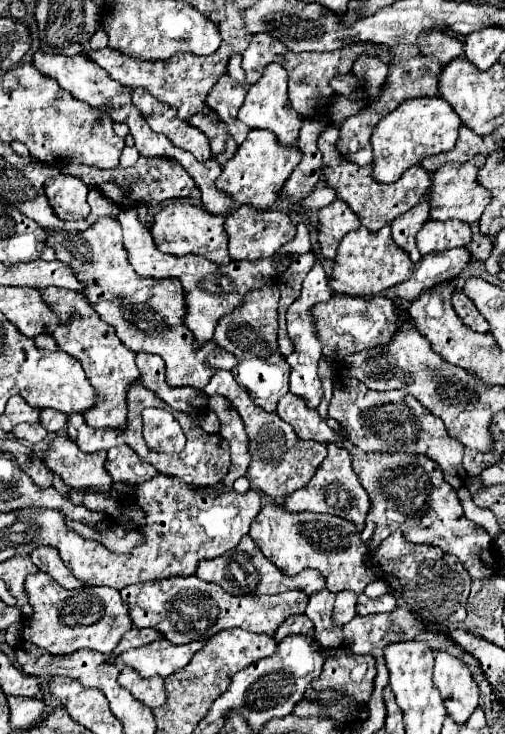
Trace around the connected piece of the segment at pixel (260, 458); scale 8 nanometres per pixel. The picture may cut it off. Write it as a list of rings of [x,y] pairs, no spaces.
[[[231,371],[215,373],[215,377],[209,381],[209,385],[203,391],[209,397],[219,393],[235,401],[235,409],[245,421],[245,429],[251,439],[249,443],[251,465],[247,477],[253,489],[261,489],[261,493],[277,501],[283,501],[283,497],[291,495],[293,491],[307,487],[307,483],[311,481],[311,477],[327,457],[327,445],[319,445],[317,441],[301,441],[291,429],[291,425],[287,425],[277,413],[263,413],[263,409],[255,409],[255,403],[251,401],[251,397],[247,397],[245,389],[239,389],[235,377],[231,377]]]

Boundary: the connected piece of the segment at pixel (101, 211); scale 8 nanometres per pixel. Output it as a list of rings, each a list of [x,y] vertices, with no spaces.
[[[90,189],[87,196],[87,202],[91,208],[91,212],[88,217],[90,225],[96,222],[98,218],[106,215],[117,219],[120,212],[120,207],[118,205],[109,201],[109,199],[99,197],[99,195],[101,195],[101,193],[97,193],[96,189]]]

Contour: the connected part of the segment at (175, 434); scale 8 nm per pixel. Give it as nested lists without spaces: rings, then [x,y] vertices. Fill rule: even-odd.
[[[157,407],[143,409],[143,425],[149,449],[157,453],[179,453],[183,449],[181,425],[169,411]]]

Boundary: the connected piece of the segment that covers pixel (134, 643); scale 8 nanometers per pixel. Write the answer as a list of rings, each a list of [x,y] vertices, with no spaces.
[[[131,627],[119,641],[119,645],[113,649],[113,657],[129,651],[129,649],[137,649],[137,647],[143,647],[151,641],[159,639],[159,633],[155,629],[137,629],[137,627]]]

